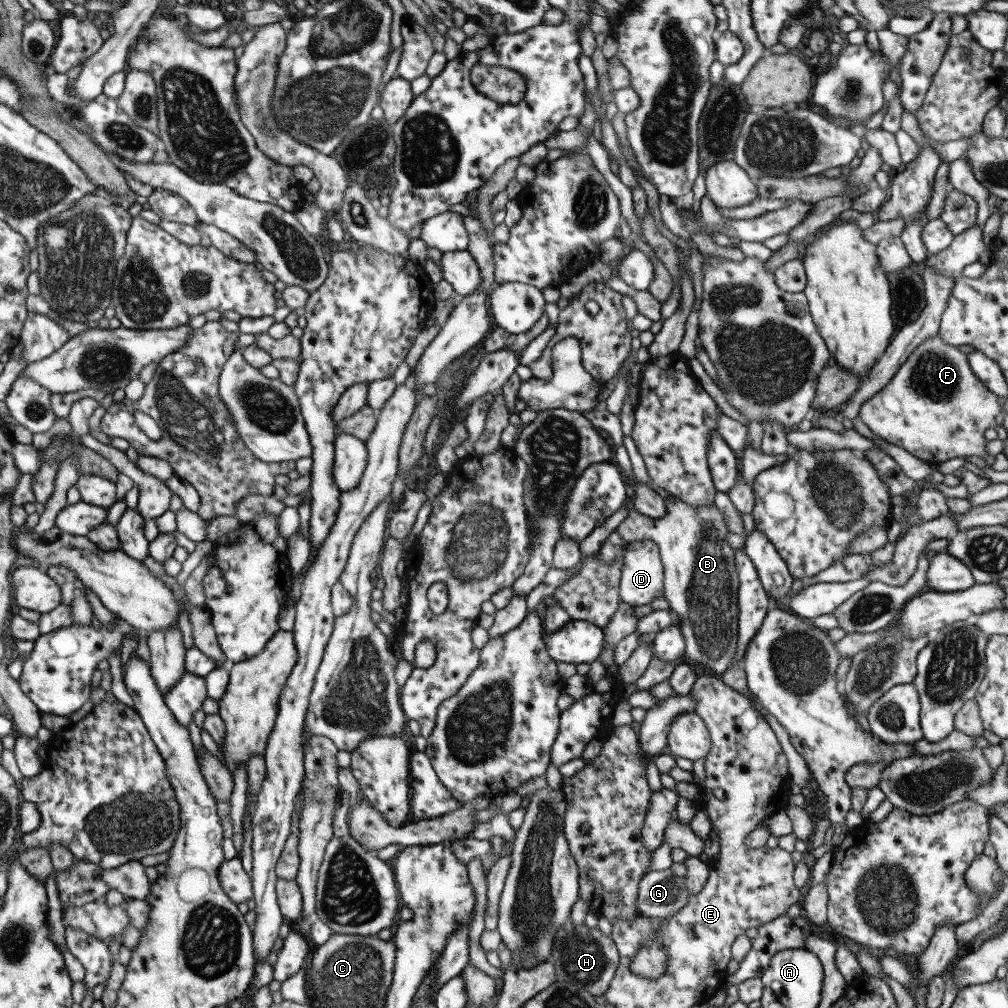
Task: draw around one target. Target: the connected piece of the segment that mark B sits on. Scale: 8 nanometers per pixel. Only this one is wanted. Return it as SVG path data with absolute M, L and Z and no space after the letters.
M670 495L664 500L665 510L661 518L649 518L635 509L628 510L627 516L618 522L618 535L629 544L641 539L651 540L658 548L658 556L663 568L662 597L668 602L669 612L675 621L681 636L684 638L684 654L689 664L699 664L701 668L709 668L715 675L721 675L732 662L738 638L738 607L737 590L738 578L735 572L733 550L725 542L727 524L721 512L714 505L692 507L683 499Z

